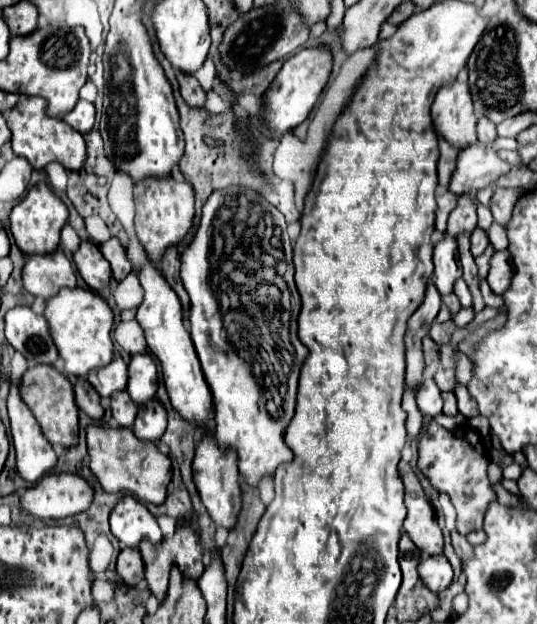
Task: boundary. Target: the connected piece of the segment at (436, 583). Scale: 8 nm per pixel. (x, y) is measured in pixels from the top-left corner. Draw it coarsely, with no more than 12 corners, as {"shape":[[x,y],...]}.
{"shape":[[445,555],[419,563],[419,577],[429,591],[451,585],[453,569]]}

